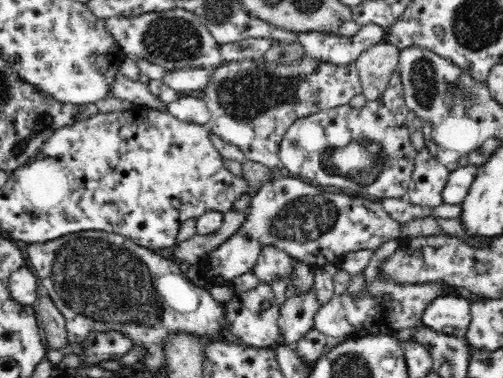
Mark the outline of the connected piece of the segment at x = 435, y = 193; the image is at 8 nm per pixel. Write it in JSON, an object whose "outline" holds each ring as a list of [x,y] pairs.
{"outline":[[[425,147],[417,150],[413,163],[413,171],[406,196],[408,201],[431,208],[442,205],[444,203],[442,193],[445,190],[450,171],[445,168],[444,163],[441,163],[435,156],[432,156]]]}

